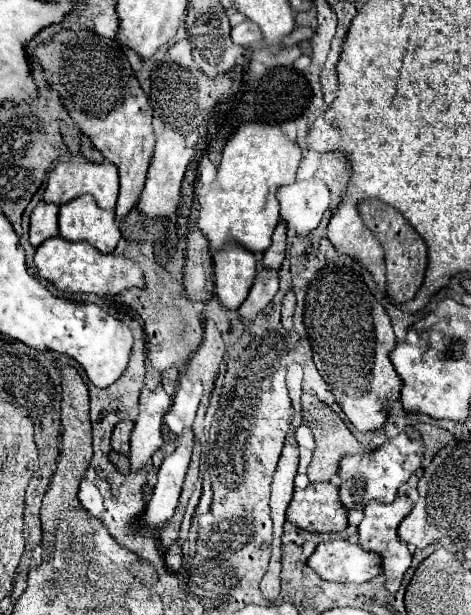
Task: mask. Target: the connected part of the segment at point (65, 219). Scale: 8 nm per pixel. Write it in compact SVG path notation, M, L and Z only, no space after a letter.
M80 196L60 206L58 228L60 228L60 238L68 242L84 240L102 254L114 252L122 236L114 220L114 212L102 210L92 200L92 196Z

